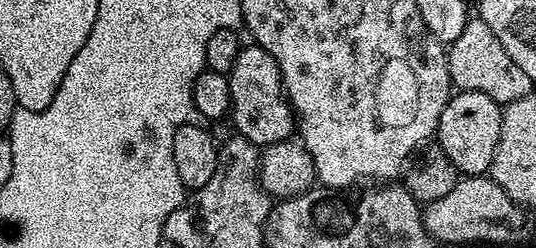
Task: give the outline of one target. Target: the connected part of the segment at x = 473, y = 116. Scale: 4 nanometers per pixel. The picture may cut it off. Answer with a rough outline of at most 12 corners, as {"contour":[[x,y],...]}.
{"contour":[[455,93],[436,144],[462,176],[482,176],[500,140],[503,107]]}

